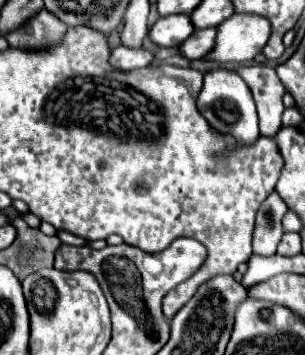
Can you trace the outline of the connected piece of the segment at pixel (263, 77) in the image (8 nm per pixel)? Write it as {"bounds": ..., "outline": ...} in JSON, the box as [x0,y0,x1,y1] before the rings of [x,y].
{"bounds":[236,64,286,138],"outline":[[[266,64],[242,66],[236,72],[242,76],[242,80],[248,84],[248,88],[254,94],[260,118],[260,136],[272,138],[280,130],[282,122],[282,112],[284,112],[282,96],[286,94],[284,84],[280,82],[276,70]]]}

